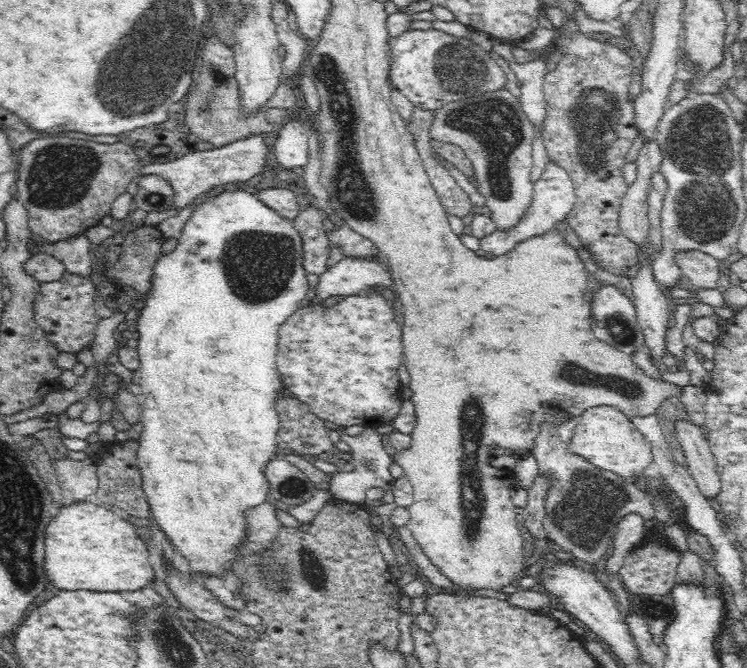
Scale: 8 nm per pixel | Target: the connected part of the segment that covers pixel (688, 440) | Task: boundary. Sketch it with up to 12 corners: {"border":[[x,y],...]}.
{"border":[[675,422],[688,473],[706,498],[721,489],[700,427]]}

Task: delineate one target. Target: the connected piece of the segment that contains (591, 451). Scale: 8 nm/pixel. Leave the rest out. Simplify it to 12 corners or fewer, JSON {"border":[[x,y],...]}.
{"border":[[610,406],[578,414],[567,446],[595,468],[642,476],[650,443]]}

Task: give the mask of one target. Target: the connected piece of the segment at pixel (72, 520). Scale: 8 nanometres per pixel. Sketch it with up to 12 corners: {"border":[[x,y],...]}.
{"border":[[77,501],[46,528],[60,590],[126,592],[154,569],[135,525]]}

